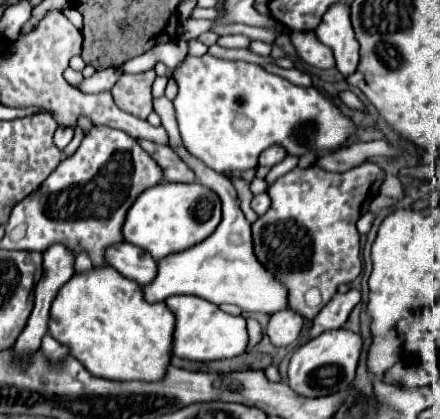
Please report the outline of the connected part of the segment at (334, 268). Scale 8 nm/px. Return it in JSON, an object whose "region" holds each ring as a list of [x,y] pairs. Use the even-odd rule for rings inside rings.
{"region":[[[367,161],[345,173],[331,173],[317,165],[307,169],[295,167],[283,177],[279,177],[275,185],[271,185],[269,189],[271,209],[253,223],[255,253],[259,261],[265,263],[277,275],[277,279],[285,283],[285,287],[289,289],[289,307],[301,313],[305,319],[313,319],[321,311],[321,307],[331,301],[341,283],[351,283],[361,275],[363,271],[361,243],[355,223],[369,211],[370,204],[377,197],[383,181],[385,181],[383,169],[377,163]],[[309,291],[317,291],[319,299],[313,299]]]}

